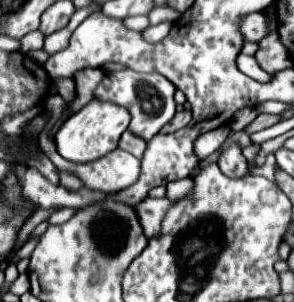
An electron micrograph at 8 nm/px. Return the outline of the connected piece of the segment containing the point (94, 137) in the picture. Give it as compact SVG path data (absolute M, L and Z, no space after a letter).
M92 100L88 102L80 112L72 114L56 132L56 148L60 152L60 156L64 156L70 162L92 162L102 158L104 154L112 152L118 146L120 136L126 132L130 124L130 114L126 108L116 106L112 102L100 102L100 100Z

